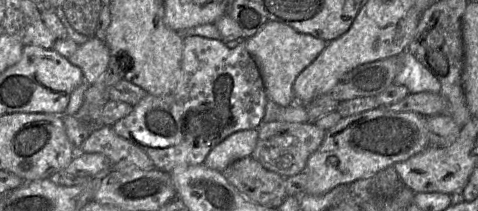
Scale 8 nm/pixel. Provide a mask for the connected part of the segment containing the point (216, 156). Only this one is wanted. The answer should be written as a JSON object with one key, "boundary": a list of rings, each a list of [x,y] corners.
{"boundary":[[[258,129],[233,133],[209,152],[204,166],[222,172],[231,163],[252,157],[258,137]]]}

